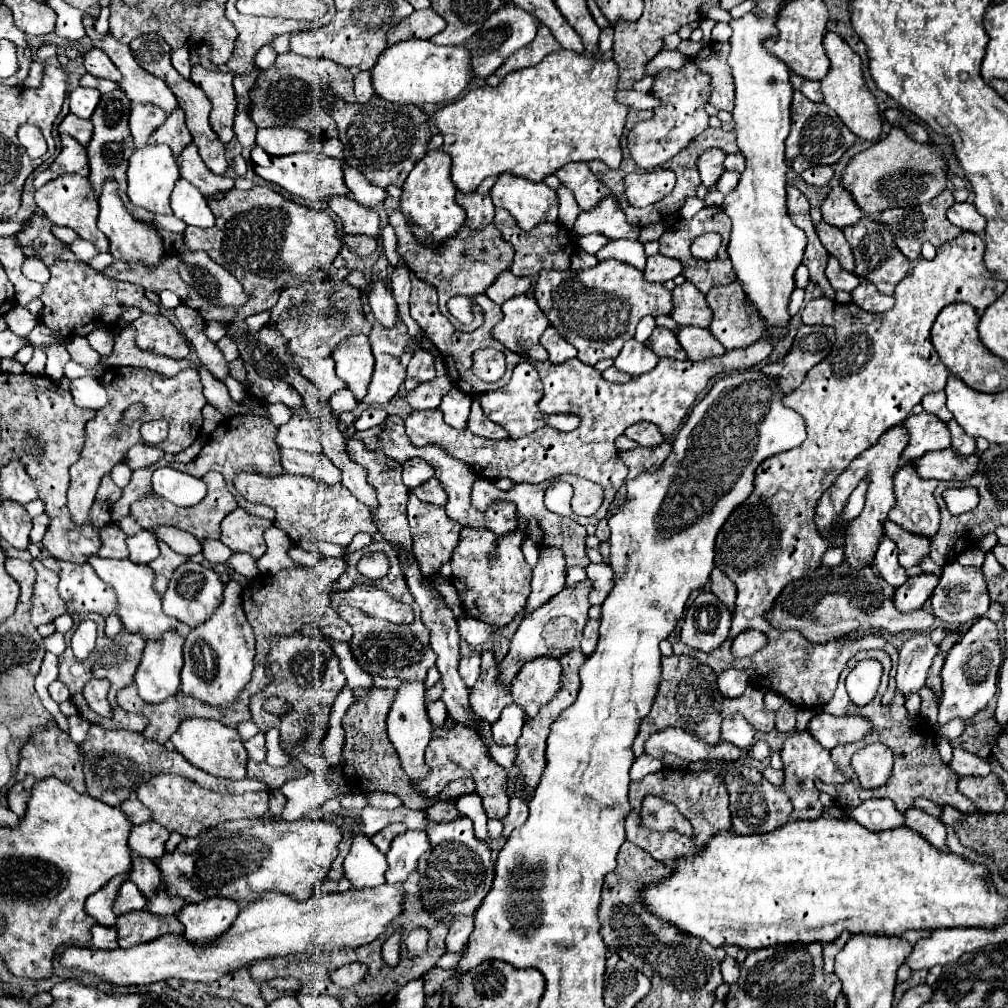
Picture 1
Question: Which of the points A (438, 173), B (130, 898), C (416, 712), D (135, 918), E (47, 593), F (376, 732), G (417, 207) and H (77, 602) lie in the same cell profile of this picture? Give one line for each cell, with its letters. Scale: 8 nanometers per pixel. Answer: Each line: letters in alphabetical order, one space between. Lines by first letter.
A G
B
C
D
E
F
H

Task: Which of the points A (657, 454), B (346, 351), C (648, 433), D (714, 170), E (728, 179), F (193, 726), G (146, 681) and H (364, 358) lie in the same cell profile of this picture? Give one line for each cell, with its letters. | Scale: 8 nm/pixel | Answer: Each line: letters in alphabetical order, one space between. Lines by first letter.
A
B H
C
D
E
F
G

